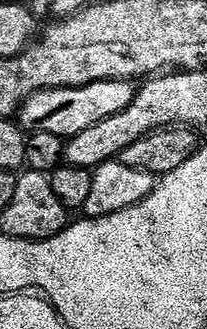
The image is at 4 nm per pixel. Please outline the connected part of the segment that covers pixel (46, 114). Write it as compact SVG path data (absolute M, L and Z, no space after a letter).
M99 81L82 87L38 91L20 105L18 124L25 134L45 133L67 139L94 127L94 123L102 123L102 119L110 119L110 115L118 115L134 99L136 90L130 81Z

